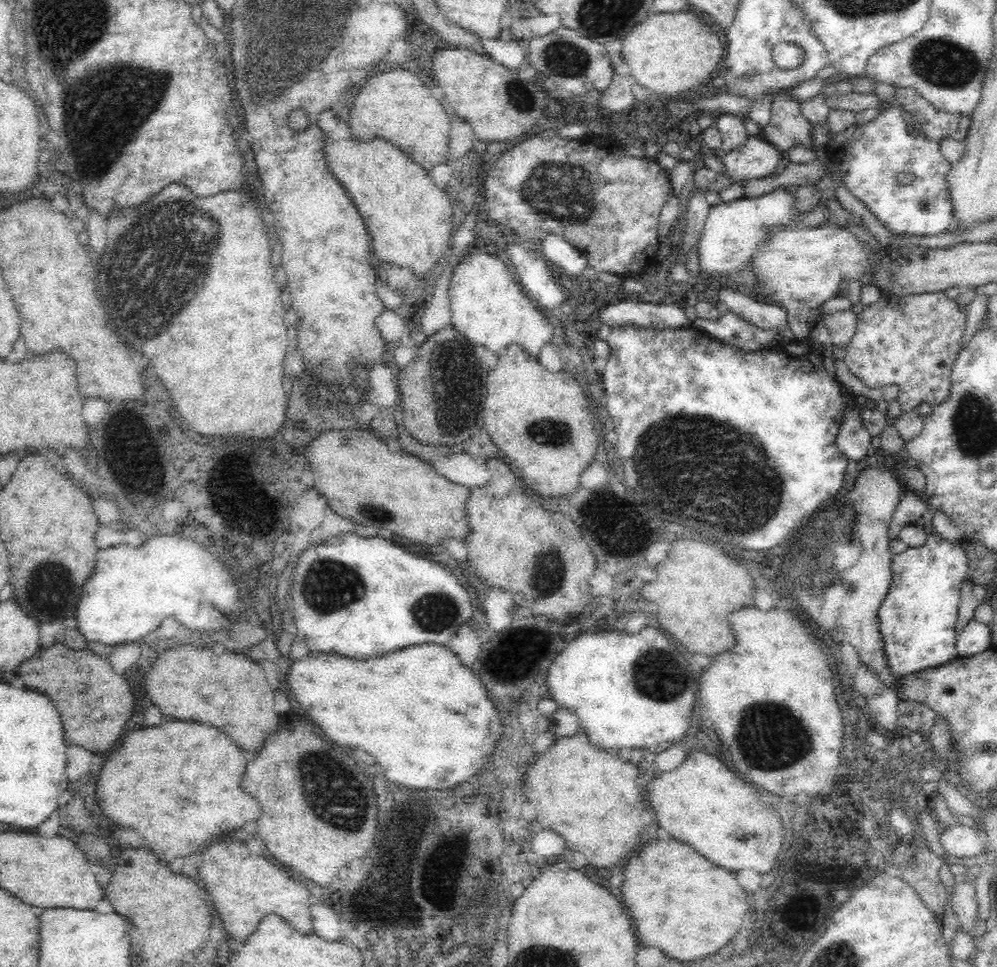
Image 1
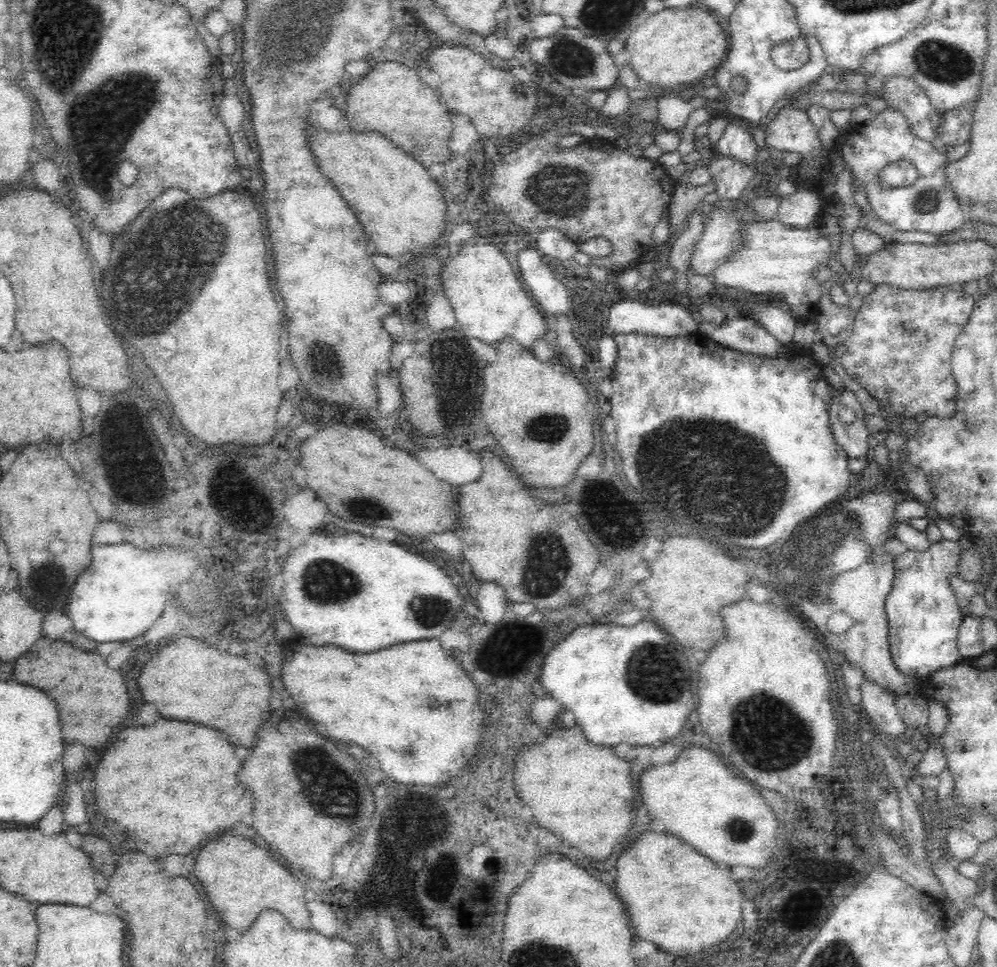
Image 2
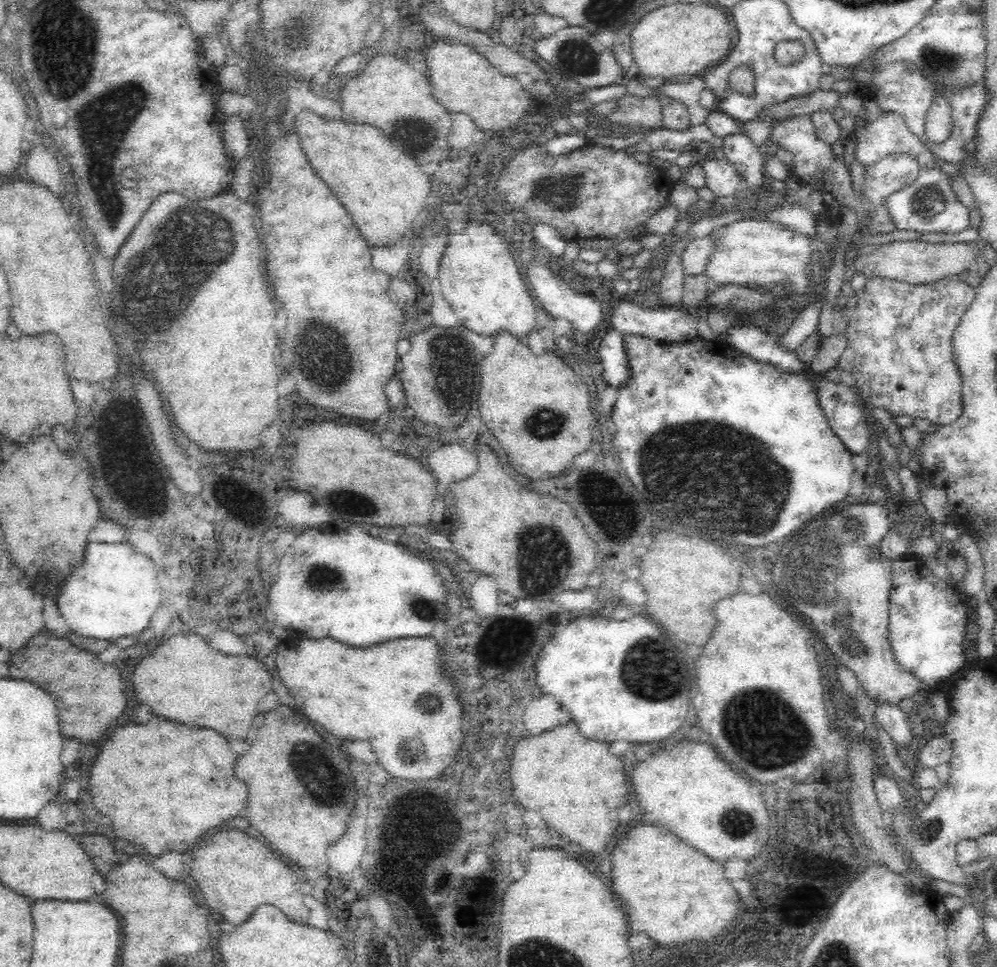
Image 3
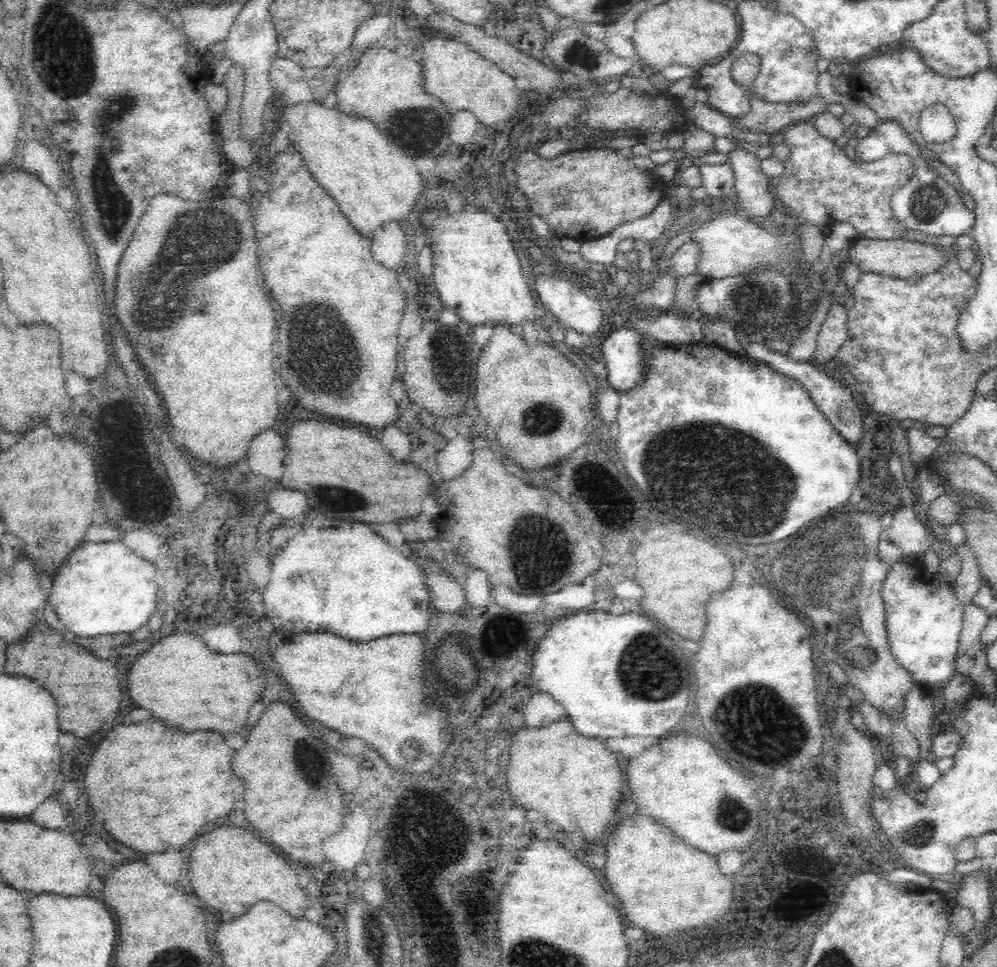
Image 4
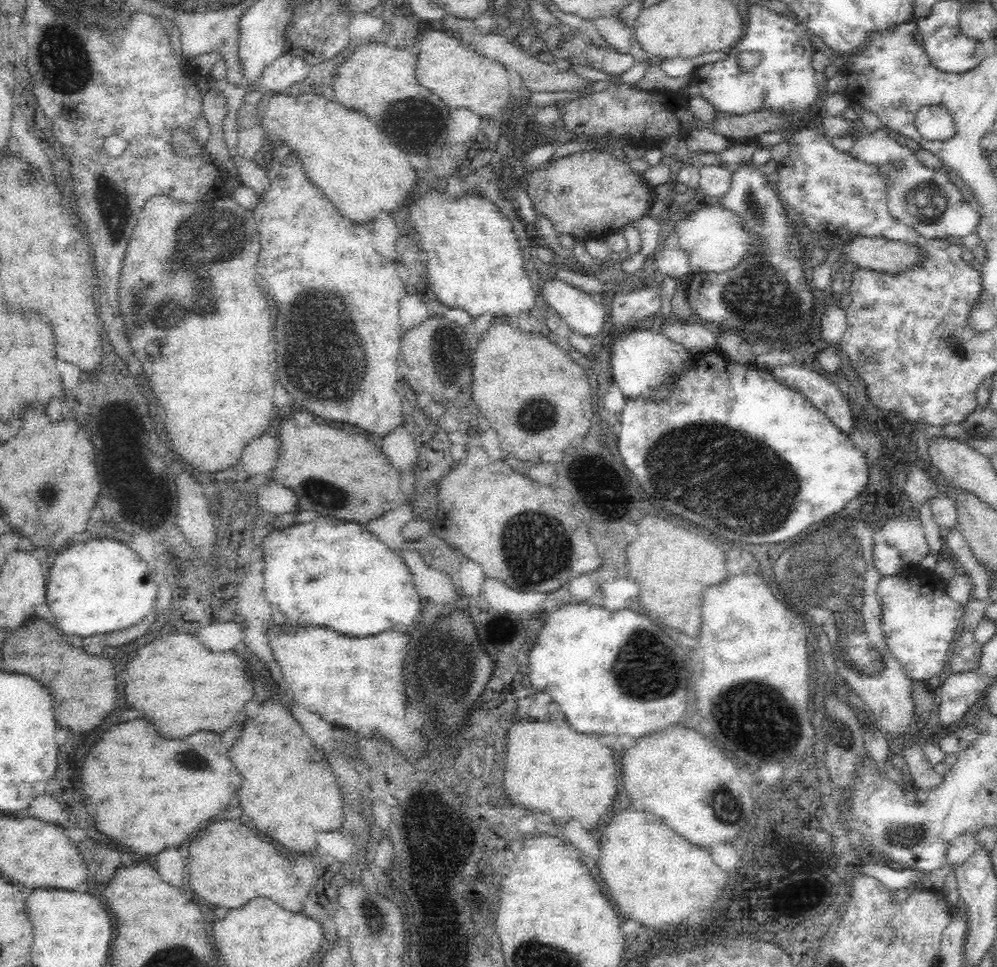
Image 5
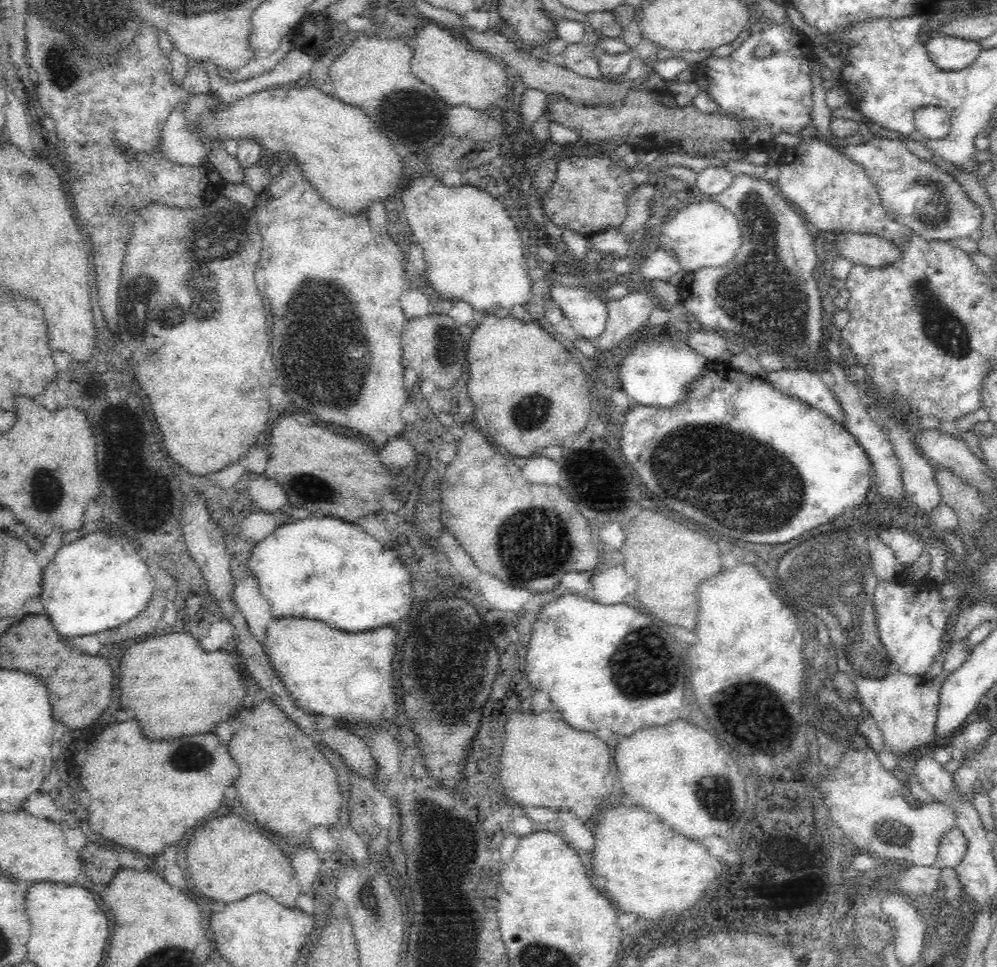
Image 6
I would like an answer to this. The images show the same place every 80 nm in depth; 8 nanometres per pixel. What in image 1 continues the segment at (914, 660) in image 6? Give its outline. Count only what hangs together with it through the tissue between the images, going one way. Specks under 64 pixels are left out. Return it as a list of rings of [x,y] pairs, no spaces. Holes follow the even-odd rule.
[[[924,523],[923,528],[926,530],[924,546],[907,548],[899,555],[893,555],[892,585],[879,611],[890,671],[899,677],[929,671],[930,668],[944,666],[960,657],[957,652],[956,621],[961,603],[961,585],[967,581],[968,574],[963,541],[950,541],[940,537],[932,528],[932,523]]]

